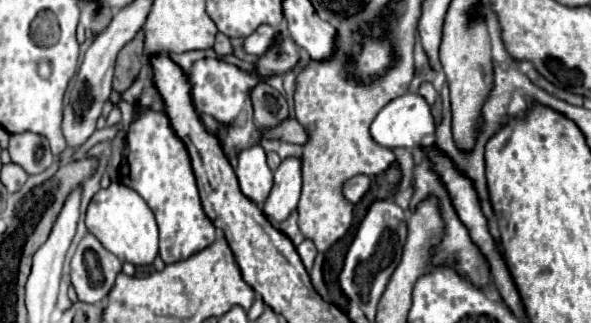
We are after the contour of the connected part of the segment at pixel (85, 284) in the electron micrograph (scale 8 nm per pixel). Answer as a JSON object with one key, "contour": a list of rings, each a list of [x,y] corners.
{"contour":[[[87,233],[71,259],[71,283],[79,301],[91,305],[105,301],[121,267],[123,263],[109,253],[95,235]]]}

